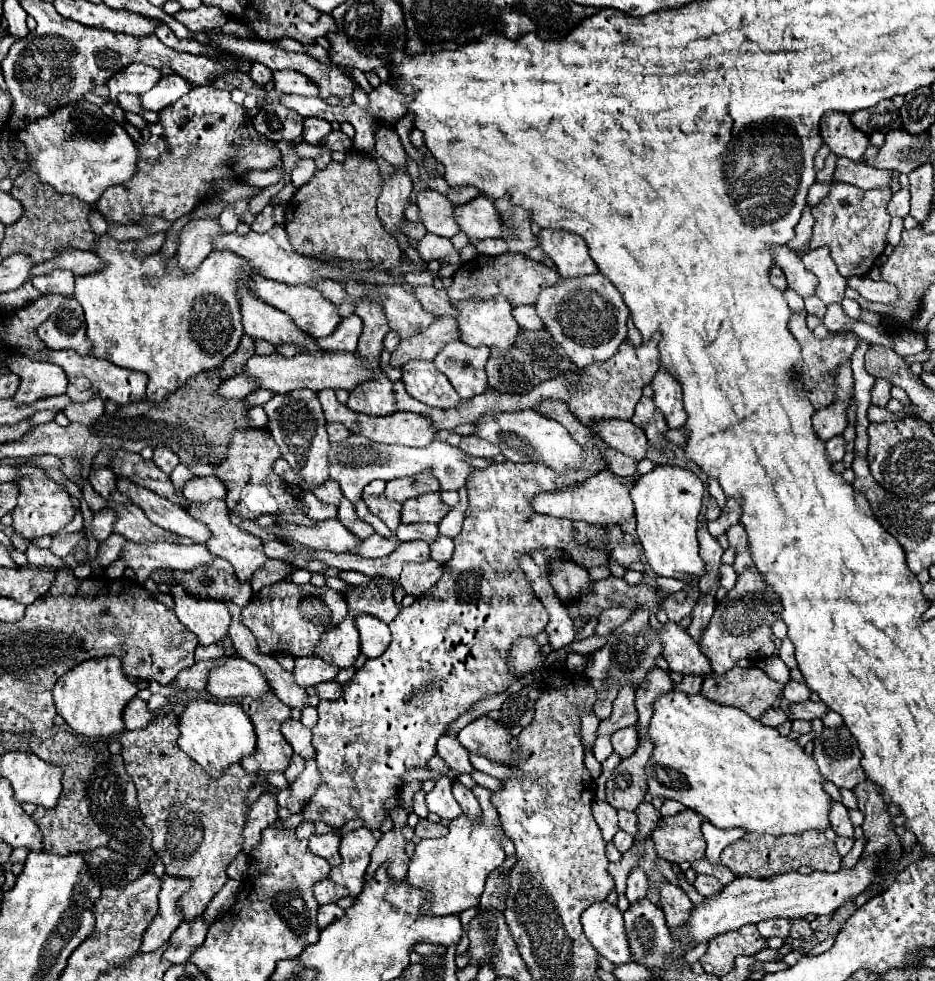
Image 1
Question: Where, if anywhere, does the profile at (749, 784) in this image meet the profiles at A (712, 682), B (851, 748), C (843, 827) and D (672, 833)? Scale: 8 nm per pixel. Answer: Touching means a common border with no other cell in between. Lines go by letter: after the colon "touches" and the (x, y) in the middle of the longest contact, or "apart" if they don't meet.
A: touches (729, 705)
B: touches (818, 768)
C: touches (828, 812)
D: touches (695, 812)

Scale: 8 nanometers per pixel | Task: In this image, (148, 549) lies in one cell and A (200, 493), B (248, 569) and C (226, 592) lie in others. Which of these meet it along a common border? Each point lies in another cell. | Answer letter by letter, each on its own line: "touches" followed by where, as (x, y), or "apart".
A: apart
B: touches (209, 550)
C: touches (193, 568)

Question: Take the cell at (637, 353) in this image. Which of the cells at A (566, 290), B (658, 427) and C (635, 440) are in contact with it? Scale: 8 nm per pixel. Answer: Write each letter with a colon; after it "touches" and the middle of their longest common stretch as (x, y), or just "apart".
A: touches (602, 360)
B: touches (635, 407)
C: touches (606, 420)

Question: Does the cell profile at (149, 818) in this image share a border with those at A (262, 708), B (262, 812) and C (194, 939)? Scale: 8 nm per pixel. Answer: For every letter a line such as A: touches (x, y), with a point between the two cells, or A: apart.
A: touches (246, 772)
B: touches (243, 827)
C: touches (193, 919)

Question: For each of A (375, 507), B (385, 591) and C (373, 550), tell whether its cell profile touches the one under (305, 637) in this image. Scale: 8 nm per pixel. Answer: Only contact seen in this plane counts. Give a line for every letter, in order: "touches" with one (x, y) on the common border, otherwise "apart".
A: apart
B: touches (345, 602)
C: apart

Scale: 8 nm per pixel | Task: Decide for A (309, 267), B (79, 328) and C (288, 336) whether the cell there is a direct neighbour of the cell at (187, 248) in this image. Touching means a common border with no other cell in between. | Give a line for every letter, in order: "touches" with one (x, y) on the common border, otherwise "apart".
A: touches (212, 240)
B: apart
C: apart

